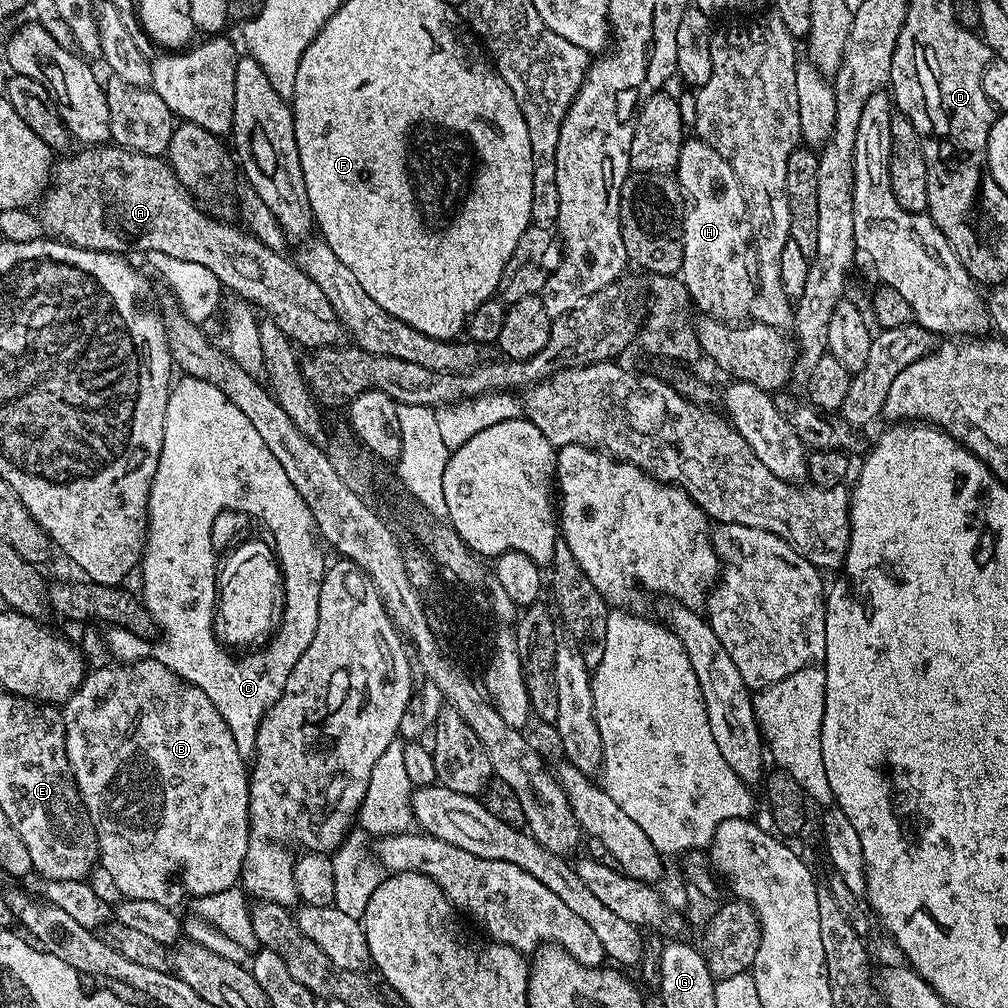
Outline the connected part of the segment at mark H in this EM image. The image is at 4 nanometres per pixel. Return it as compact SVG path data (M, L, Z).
M699 138L685 139L674 175L680 182L681 192L687 197L684 217L684 261L680 272L689 298L705 316L725 322L747 321L756 297L757 281L750 271L750 236L746 231L744 191L740 188L738 178L730 162Z

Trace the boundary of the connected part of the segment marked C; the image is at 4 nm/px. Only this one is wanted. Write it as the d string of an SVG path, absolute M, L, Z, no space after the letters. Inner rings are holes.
M191 378L177 379L168 393L162 454L148 499L146 558L138 565L138 576L140 572L144 583L142 605L145 613L153 616L164 631L158 659L174 675L202 690L202 694L214 702L245 758L255 757L258 726L270 706L278 702L290 678L290 670L294 670L298 658L306 654L306 646L310 646L314 630L318 630L318 598L326 571L326 559L319 547L314 521L302 494L298 494L290 478L286 478L286 470L282 470L278 458L270 454L250 418L213 384ZM276 500L284 500L284 544L280 540L271 544L266 537L256 536L252 548L248 544L240 548L244 556L251 552L256 555L256 568L228 569L232 548L224 544L216 532L256 532L260 527L278 523ZM216 604L244 604L244 612L224 616L224 612L216 612ZM260 608L284 612L280 636L272 636L272 648L268 648L268 652L260 652Z

